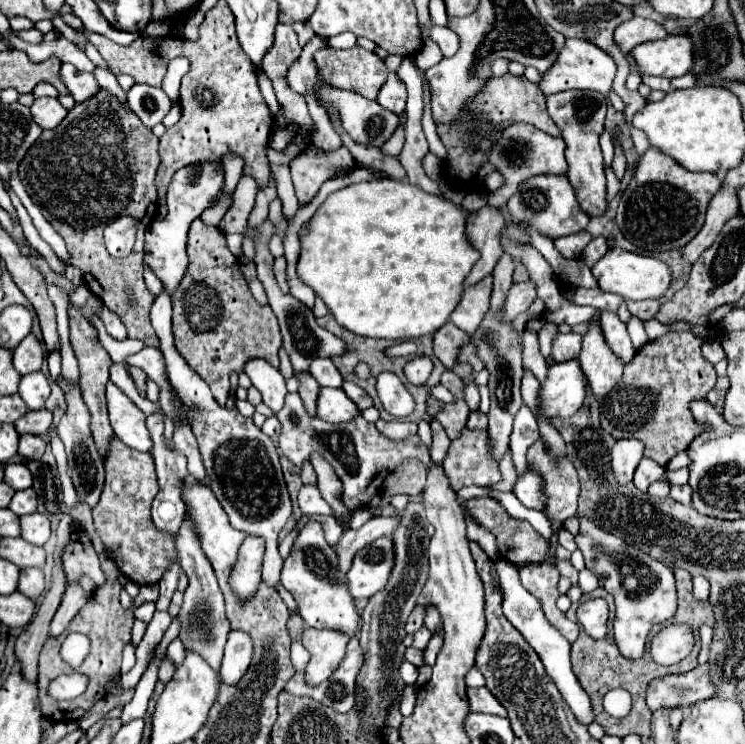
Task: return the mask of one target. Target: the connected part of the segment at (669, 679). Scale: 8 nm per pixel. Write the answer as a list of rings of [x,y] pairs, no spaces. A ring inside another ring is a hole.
[[[699,664],[685,674],[669,674],[655,678],[647,688],[649,710],[673,710],[675,706],[693,706],[699,700],[715,696],[715,686],[709,676],[709,664]]]

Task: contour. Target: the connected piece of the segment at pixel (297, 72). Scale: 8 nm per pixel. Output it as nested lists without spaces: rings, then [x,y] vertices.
[[[317,36],[317,40],[311,40],[299,60],[287,70],[287,84],[289,88],[293,88],[293,91],[305,95],[307,90],[313,90],[315,86],[315,62],[313,62],[313,52],[323,48],[325,46],[325,40]]]

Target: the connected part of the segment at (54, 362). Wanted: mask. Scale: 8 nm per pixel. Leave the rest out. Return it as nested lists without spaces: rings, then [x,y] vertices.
[[[51,350],[49,356],[47,356],[47,364],[49,364],[49,372],[51,372],[51,378],[57,380],[59,372],[61,372],[61,354],[57,350]]]

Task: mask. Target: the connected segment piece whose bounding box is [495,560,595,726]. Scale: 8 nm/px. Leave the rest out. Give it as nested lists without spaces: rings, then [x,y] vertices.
[[[497,560],[497,562],[495,562],[495,572],[497,572],[497,576],[499,576],[501,590],[503,590],[503,614],[505,614],[507,620],[523,634],[523,638],[529,642],[529,646],[533,646],[533,650],[539,654],[541,662],[545,664],[547,674],[549,674],[551,680],[557,684],[557,688],[561,690],[561,696],[565,698],[565,702],[567,702],[567,706],[571,708],[571,712],[575,714],[575,718],[577,718],[581,724],[585,724],[585,726],[593,724],[595,718],[593,718],[591,700],[589,700],[587,692],[581,688],[581,684],[577,682],[575,674],[571,672],[571,662],[569,662],[571,644],[559,634],[557,628],[553,628],[553,626],[547,622],[547,618],[545,618],[545,614],[543,614],[543,610],[541,610],[541,604],[537,602],[535,596],[531,596],[531,594],[523,588],[523,584],[521,584],[521,580],[519,580],[519,572],[515,570],[513,564],[509,564],[509,562],[505,562],[505,560]]]

